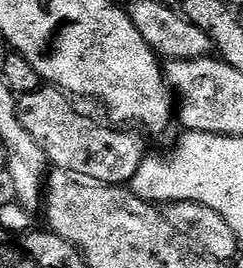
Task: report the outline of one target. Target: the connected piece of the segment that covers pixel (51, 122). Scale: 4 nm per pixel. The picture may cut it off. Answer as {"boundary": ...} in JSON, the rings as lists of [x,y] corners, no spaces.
{"boundary":[[[40,85],[28,95],[18,96],[19,115],[24,121],[33,122],[37,145],[49,156],[52,168],[69,173],[81,173],[84,177],[93,177],[112,185],[130,184],[133,173],[141,169],[145,152],[143,143],[127,129],[106,131],[99,123],[94,123],[87,115],[82,115],[75,107],[70,107],[68,96],[58,87]]]}

